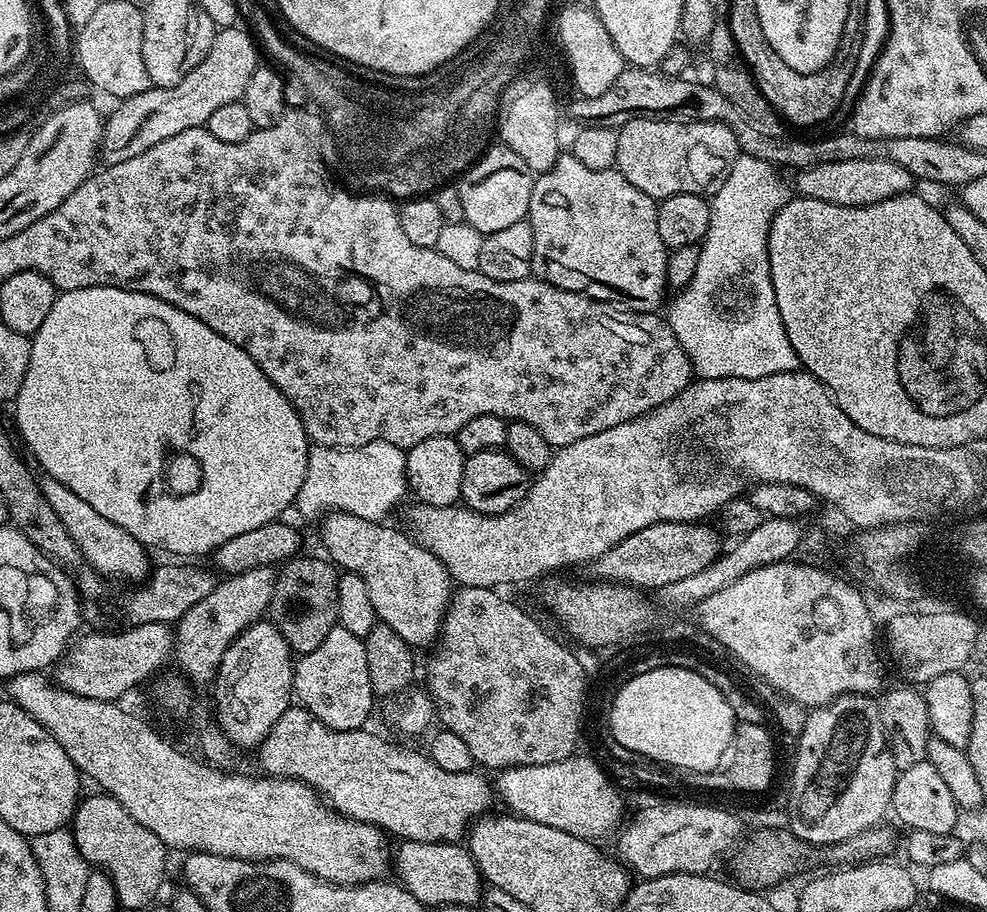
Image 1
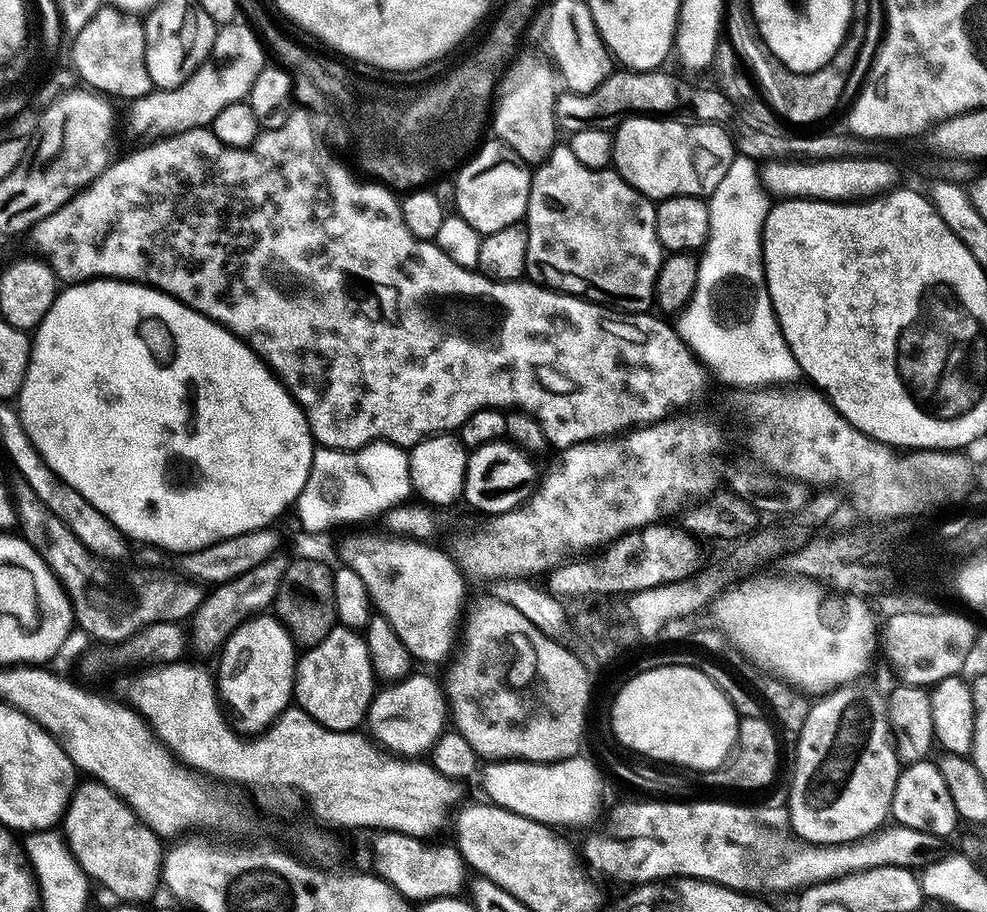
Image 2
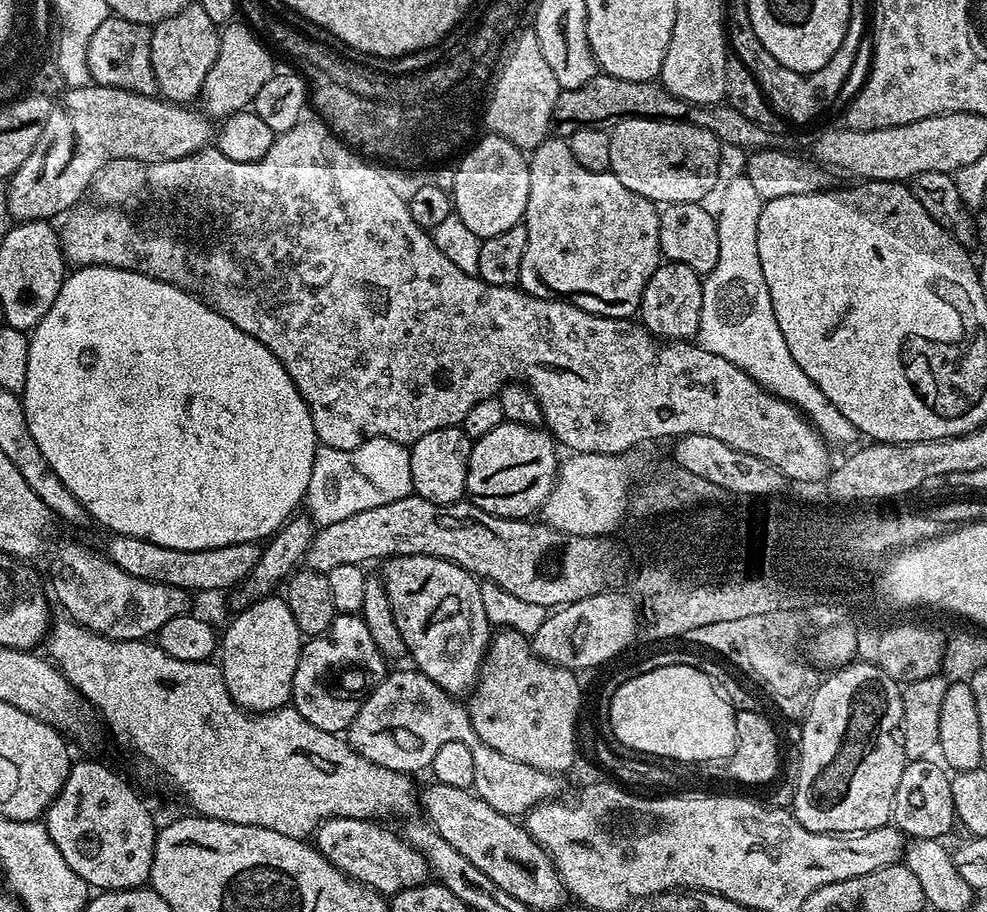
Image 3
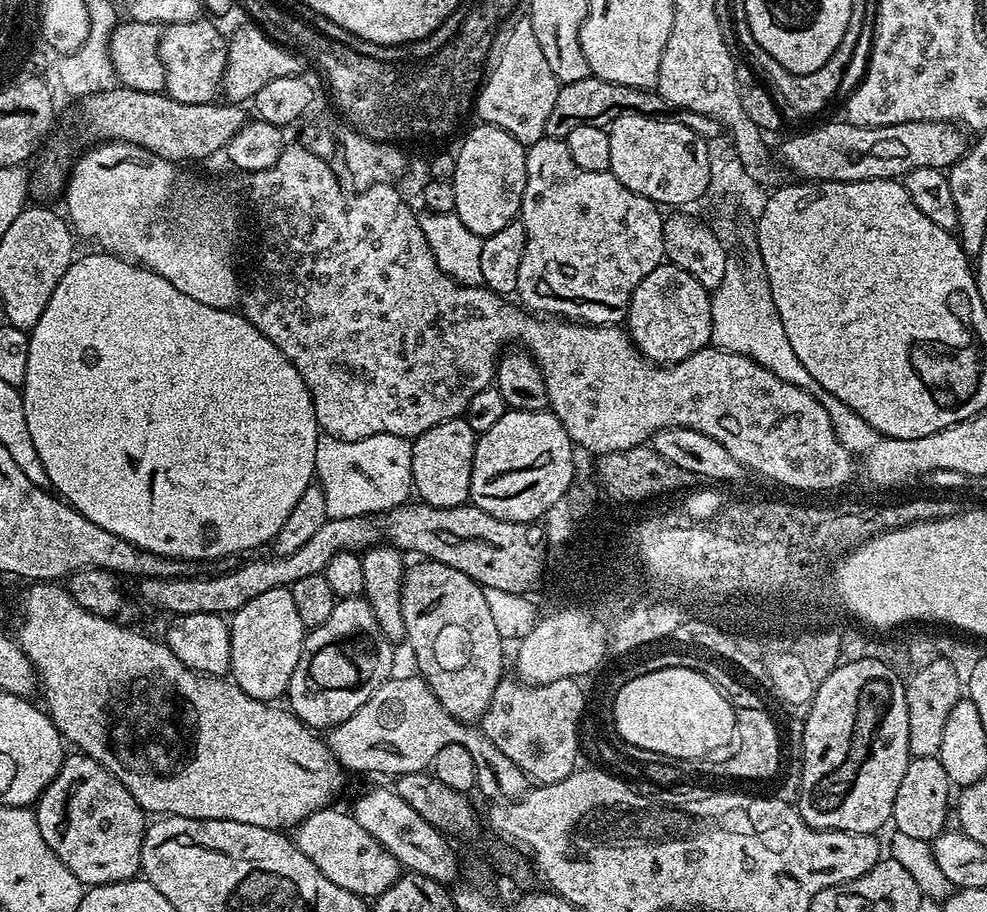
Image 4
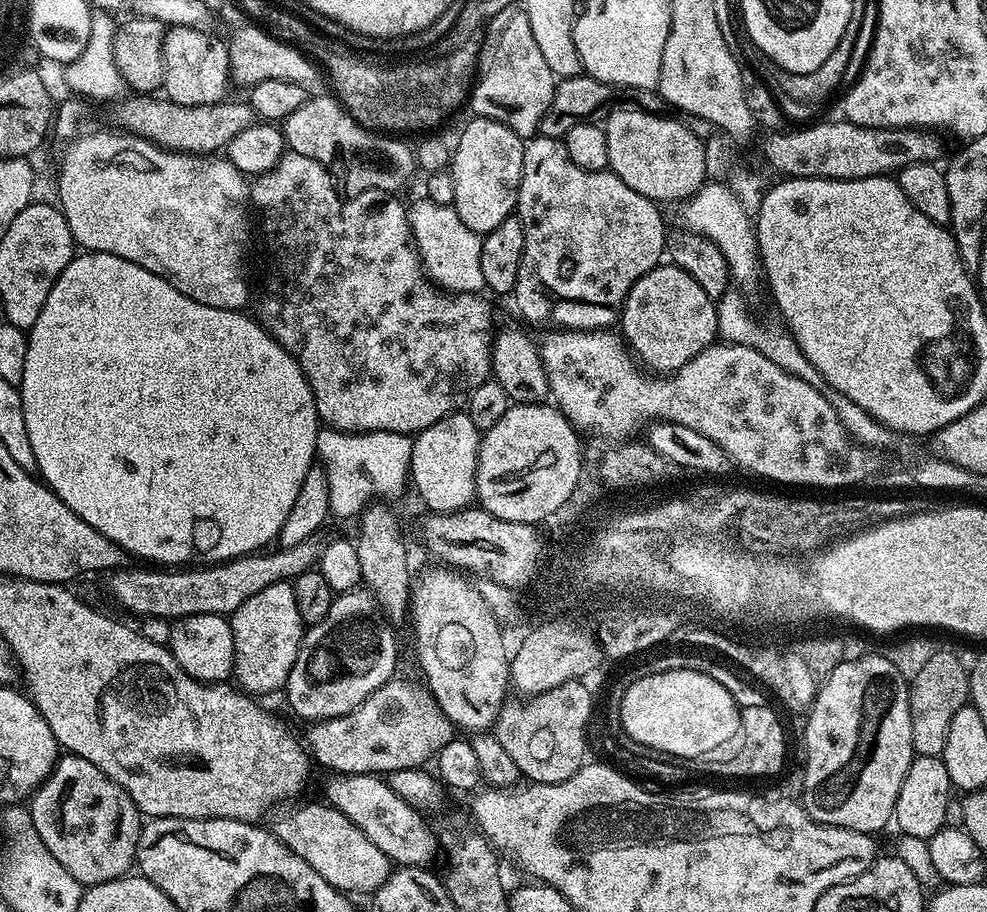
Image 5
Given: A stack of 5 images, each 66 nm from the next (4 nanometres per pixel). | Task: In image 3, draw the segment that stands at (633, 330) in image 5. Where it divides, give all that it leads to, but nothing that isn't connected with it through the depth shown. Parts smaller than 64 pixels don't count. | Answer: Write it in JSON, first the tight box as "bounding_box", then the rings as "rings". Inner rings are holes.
{"bounding_box":[639,262,702,342],"rings":[[[662,262],[650,274],[640,299],[639,323],[664,342],[688,342],[695,337],[702,310],[702,278],[690,266]]]}

